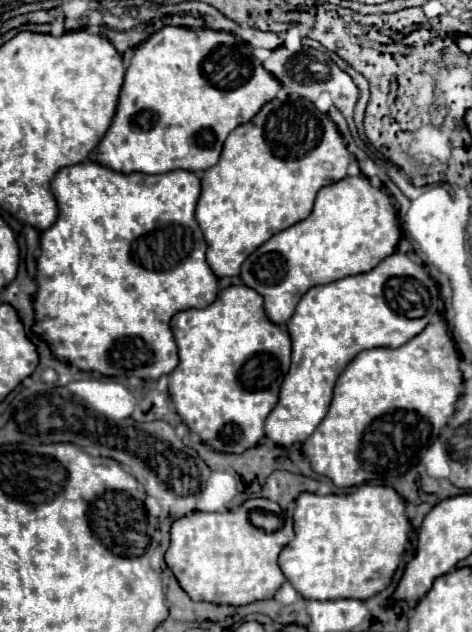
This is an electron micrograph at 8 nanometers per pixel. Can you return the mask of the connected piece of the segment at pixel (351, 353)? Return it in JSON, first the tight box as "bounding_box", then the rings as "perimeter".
{"bounding_box":[265,252,443,446],"perimeter":[[[399,252],[387,256],[379,266],[375,266],[365,274],[347,276],[331,284],[313,286],[311,290],[307,290],[307,294],[303,294],[303,298],[299,300],[291,320],[287,322],[287,332],[291,336],[291,350],[293,350],[291,368],[283,380],[275,408],[267,416],[265,436],[279,446],[305,442],[329,410],[337,376],[359,352],[379,346],[399,348],[405,342],[409,342],[413,336],[417,336],[431,322],[431,318],[439,314],[443,314],[439,286],[427,276],[421,264],[413,262],[407,254],[399,254]]]}

